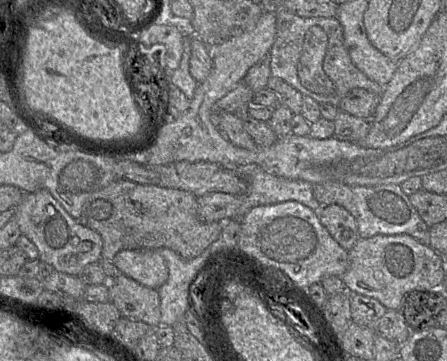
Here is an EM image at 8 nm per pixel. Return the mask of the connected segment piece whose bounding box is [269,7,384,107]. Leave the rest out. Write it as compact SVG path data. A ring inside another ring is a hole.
M280 8L276 13L276 36L269 52L271 76L280 78L297 89L303 96L309 96L317 103L338 107L341 99L352 89L361 88L381 96L384 86L369 79L352 62L344 43L343 28L336 17L304 18Z

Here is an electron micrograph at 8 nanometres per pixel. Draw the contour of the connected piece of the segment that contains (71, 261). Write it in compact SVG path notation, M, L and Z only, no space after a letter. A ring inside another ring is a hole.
M46 189L23 193L22 201L15 208L14 219L21 234L37 248L38 260L51 265L55 271L77 276L87 265L101 259L103 242L100 235L78 223Z

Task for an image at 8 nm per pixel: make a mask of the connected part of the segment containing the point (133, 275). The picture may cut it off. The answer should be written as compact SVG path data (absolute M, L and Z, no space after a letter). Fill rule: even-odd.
M152 249L122 250L112 263L122 274L148 288L158 289L168 279L165 259Z

